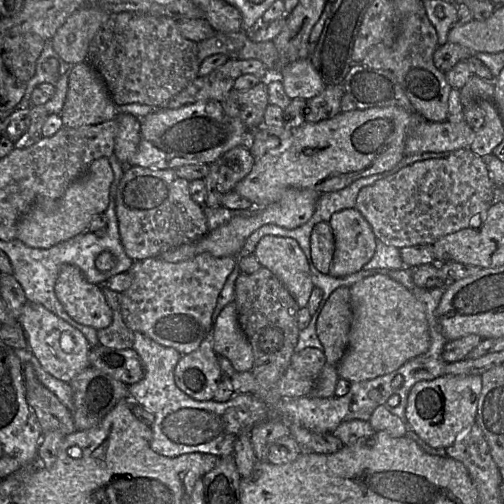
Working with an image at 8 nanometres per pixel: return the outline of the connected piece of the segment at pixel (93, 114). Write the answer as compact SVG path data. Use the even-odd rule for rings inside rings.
M89 62L71 65L66 98L60 112L63 127L98 124L116 116L116 105L97 70Z

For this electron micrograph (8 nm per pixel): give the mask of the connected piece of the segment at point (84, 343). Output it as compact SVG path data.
M28 301L18 322L25 332L29 351L36 357L41 367L53 377L69 383L90 366L89 352L92 347L85 336L41 304Z

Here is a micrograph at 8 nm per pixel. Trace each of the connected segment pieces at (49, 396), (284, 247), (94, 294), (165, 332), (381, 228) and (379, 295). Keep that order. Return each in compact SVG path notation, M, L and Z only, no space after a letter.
M24 363L26 399L44 432L60 431L64 435L76 431L72 411L46 386L41 384L30 363Z
M265 235L253 255L282 282L299 308L307 306L314 284L305 253L295 239Z
M63 264L54 292L67 314L76 322L96 330L112 322L112 310L100 286L89 283L81 270L72 264Z
M207 252L176 263L161 258L134 261L127 271L132 283L121 293L122 319L133 332L140 332L182 355L192 353L212 332L212 314L235 265L235 257L214 257Z
M470 148L457 149L447 158L414 162L360 190L357 209L370 224L377 240L401 249L420 244L434 244L440 238L465 228L478 228L496 201L496 186L484 158Z
M385 274L363 278L350 287L352 325L348 347L336 365L339 378L350 383L372 380L390 374L409 360L427 352L431 344L425 307L406 287Z

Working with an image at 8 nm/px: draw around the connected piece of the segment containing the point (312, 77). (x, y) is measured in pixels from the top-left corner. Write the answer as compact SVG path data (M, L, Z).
M299 59L285 66L281 83L290 99L311 99L326 87L310 59Z

